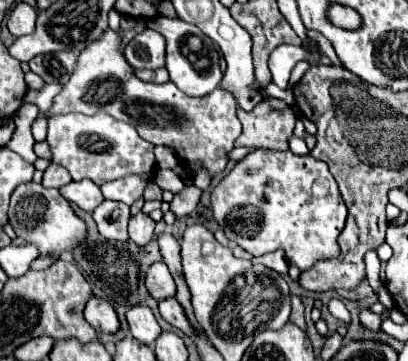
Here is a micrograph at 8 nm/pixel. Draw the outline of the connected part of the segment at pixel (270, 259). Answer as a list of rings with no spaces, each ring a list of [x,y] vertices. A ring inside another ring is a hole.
[[[276,250],[276,252],[270,252],[270,254],[264,254],[264,256],[258,256],[252,260],[254,264],[264,264],[266,268],[278,272],[278,274],[288,274],[288,260],[284,256],[284,250]]]

